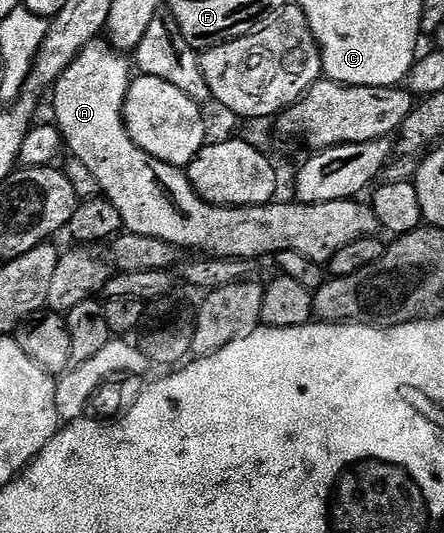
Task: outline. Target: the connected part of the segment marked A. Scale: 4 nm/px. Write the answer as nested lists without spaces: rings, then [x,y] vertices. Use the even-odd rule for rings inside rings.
[[[96,39],[88,43],[73,63],[59,76],[53,86],[55,93],[54,124],[59,126],[63,144],[70,156],[80,161],[89,169],[90,174],[100,184],[100,194],[111,201],[120,212],[126,232],[137,235],[149,235],[153,239],[163,239],[165,243],[176,245],[181,251],[196,249],[196,254],[208,257],[241,257],[244,259],[264,259],[278,255],[281,251],[297,251],[305,259],[313,259],[319,265],[326,266],[345,243],[353,243],[362,237],[369,237],[380,232],[381,226],[370,204],[359,199],[313,203],[312,205],[210,205],[200,197],[191,186],[191,180],[182,168],[175,168],[167,162],[161,162],[135,145],[130,138],[123,120],[123,108],[126,105],[127,92],[133,80],[133,69],[127,61],[108,42]]]

